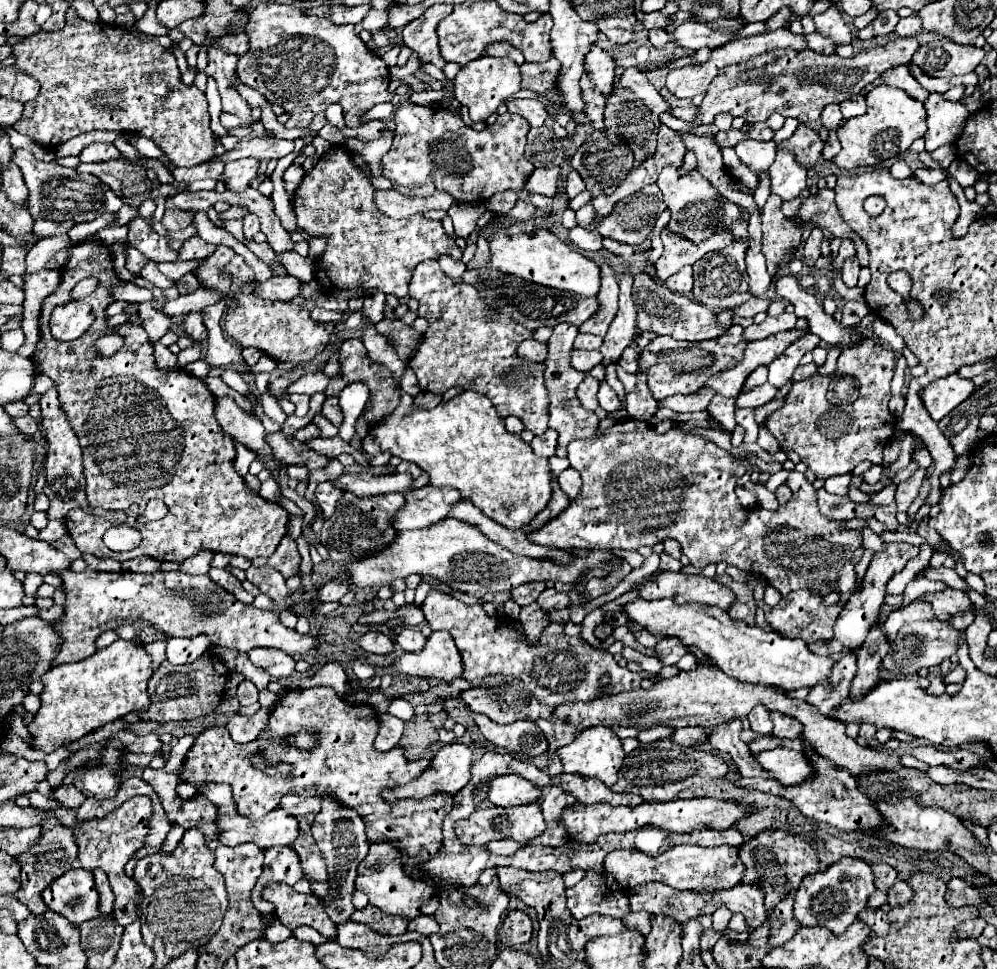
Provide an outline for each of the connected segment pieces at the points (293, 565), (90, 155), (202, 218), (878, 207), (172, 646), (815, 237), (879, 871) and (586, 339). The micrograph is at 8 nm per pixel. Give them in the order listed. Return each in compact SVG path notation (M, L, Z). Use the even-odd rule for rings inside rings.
M287 534L283 538L283 542L273 552L273 556L268 558L267 564L273 566L275 570L279 570L285 578L289 578L289 576L295 576L299 572L299 562L301 562L301 556L297 552L297 544Z
M89 144L79 154L81 162L109 162L119 158L121 158L121 152L113 144Z
M191 210L191 214L193 214L193 222L191 222L191 224L197 228L199 238L203 238L205 242L211 242L211 244L225 244L225 246L233 248L237 254L243 252L243 244L237 242L229 232L217 228L217 226L207 218L207 214L205 214L203 210Z
M869 196L869 198L865 200L865 210L867 210L871 216L881 214L883 208L885 208L885 200L879 198L879 196Z
M199 634L195 638L169 638L167 660L171 664L189 664L213 647L205 634Z
M815 226L813 232L811 232L811 236L807 238L807 242L805 242L805 246L803 246L805 262L807 262L809 268L813 268L815 262L817 262L817 258L821 256L821 250L819 250L819 242L821 242L821 238L823 238L823 232L821 232L821 228Z
M873 862L873 864L869 864L871 866L871 870L873 870L873 874L875 874L875 886L879 888L879 890L887 890L887 888L891 888L891 884L895 882L895 878L897 878L897 872L895 872L895 868L891 868L889 864L885 864L885 862Z
M579 332L577 338L575 338L575 348L581 348L581 350L597 350L601 346L601 342L603 342L601 336Z

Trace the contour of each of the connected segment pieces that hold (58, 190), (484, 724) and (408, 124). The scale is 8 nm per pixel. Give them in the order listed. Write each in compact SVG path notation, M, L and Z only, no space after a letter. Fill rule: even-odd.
M15 150L13 162L21 168L25 184L29 188L29 202L27 208L33 218L45 218L53 222L73 220L73 222L93 222L101 218L103 214L117 212L123 202L113 194L105 182L99 182L93 174L79 174L73 168L63 168L55 162L47 164L41 160L35 160L29 150Z
M475 714L475 724L479 726L481 734L493 742L495 746L511 750L511 754L521 758L535 758L547 752L547 740L543 732L535 726L535 722L517 720L513 724L499 726L497 722L489 718L479 718L481 714ZM479 718L479 720L477 720Z
M405 102L395 112L395 138L391 150L381 158L383 176L397 182L405 188L415 188L423 184L435 184L437 190L449 192L457 202L485 202L495 192L513 190L521 192L535 170L531 162L525 158L525 136L529 132L527 120L519 118L519 114L503 114L497 118L493 126L487 126L481 132L475 132L467 126L459 112L451 112L441 106L419 106L413 102Z

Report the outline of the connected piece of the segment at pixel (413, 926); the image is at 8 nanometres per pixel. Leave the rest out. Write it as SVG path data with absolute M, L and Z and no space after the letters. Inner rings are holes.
M419 916L419 918L413 918L409 922L409 928L407 930L417 930L417 932L429 936L433 932L439 932L439 924L435 922L433 916Z

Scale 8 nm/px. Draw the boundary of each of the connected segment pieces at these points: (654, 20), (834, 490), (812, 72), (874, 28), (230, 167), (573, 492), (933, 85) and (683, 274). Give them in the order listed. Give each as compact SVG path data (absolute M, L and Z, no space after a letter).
M649 12L643 16L641 26L643 26L643 30L651 30L651 28L659 28L659 26L667 28L667 26L671 26L671 20L669 20L669 16L665 16L661 12Z
M851 474L831 476L829 480L825 480L823 488L831 494L847 495L850 478Z
M893 38L889 40L885 46L877 46L865 52L859 52L851 58L841 58L837 54L831 56L823 56L813 52L811 48L805 50L771 50L765 54L759 54L755 58L749 58L745 62L733 64L723 68L713 82L709 84L706 95L699 106L699 114L691 123L693 124L709 124L713 122L713 116L719 112L729 112L733 116L741 116L745 118L745 122L765 122L769 118L771 112L779 112L781 116L793 116L801 122L815 122L819 120L823 106L831 104L831 102L843 102L849 100L851 96L859 94L867 84L871 84L875 78L879 78L885 70L899 66L899 64L909 64L913 52L919 48L919 40L917 38Z
M887 10L887 12L881 12L869 26L865 26L863 30L857 30L857 36L861 40L869 40L873 36L883 36L883 34L891 34L895 30L895 24L897 24L899 16L897 12L893 10Z
M255 158L227 162L225 170L223 170L227 190L235 192L235 194L241 194L243 190L247 190L249 182L257 176L257 162L259 160L255 160Z
M567 468L565 472L559 474L559 486L563 488L563 492L571 498L571 502L575 502L575 498L579 496L579 490L581 490L581 478L579 478L579 472L573 470L573 468Z
M911 64L911 74L913 74L913 76L917 78L917 82L919 82L925 90L929 90L929 92L939 92L939 94L943 94L943 92L947 92L951 86L961 84L959 78L933 78L933 76L927 76L927 74L921 72L919 66L915 66L915 64Z
M683 266L683 270L679 270L671 278L667 278L665 284L669 286L669 290L685 294L685 292L689 292L693 288L693 276L691 276L691 272L693 272L691 266Z

